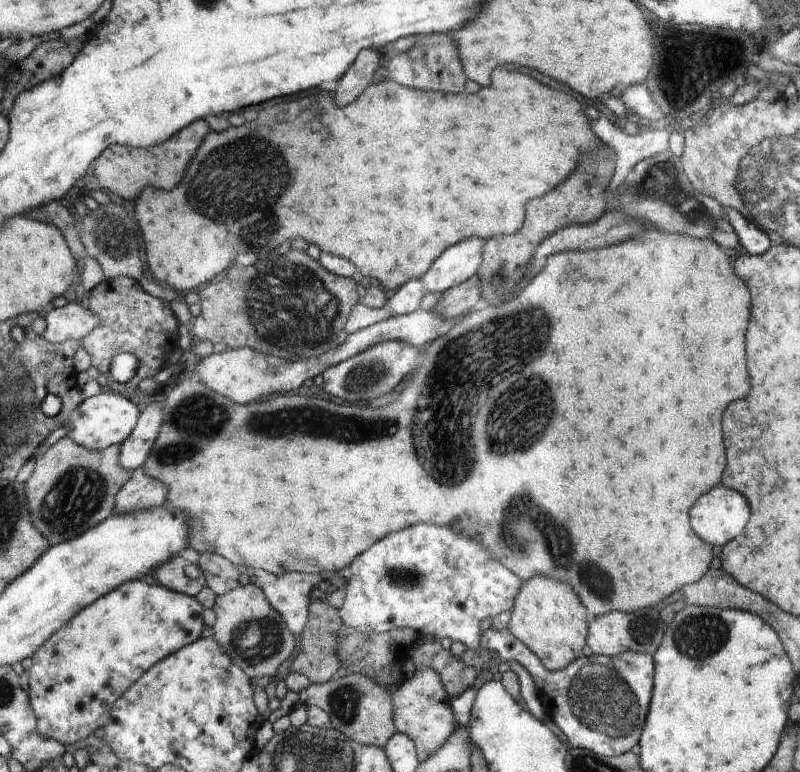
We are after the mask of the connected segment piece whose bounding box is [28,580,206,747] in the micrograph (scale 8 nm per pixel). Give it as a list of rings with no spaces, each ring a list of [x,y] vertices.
[[[132,580],[82,610],[32,657],[28,691],[40,721],[40,734],[44,738],[59,740],[62,744],[77,744],[78,747],[86,744],[88,736],[110,724],[114,706],[153,666],[202,638],[206,628],[205,610],[197,597],[161,584],[148,584],[144,580]]]

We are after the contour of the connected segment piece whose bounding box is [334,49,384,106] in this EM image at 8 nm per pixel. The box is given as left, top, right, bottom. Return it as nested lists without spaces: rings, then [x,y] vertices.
[[[362,49],[358,53],[352,68],[340,82],[337,82],[335,87],[334,100],[338,102],[338,106],[350,104],[362,94],[362,90],[365,90],[366,86],[370,84],[372,74],[376,74],[384,66],[380,60],[384,60],[384,58],[380,53],[376,56],[374,49]]]

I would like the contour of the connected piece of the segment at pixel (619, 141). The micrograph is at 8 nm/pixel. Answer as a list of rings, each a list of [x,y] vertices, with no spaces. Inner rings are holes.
[[[598,118],[592,122],[594,134],[616,152],[616,169],[614,169],[613,181],[610,182],[608,193],[616,194],[618,186],[629,180],[631,170],[645,158],[656,156],[669,150],[668,129],[650,129],[636,135],[628,135],[623,132],[622,126],[616,126],[608,118]]]

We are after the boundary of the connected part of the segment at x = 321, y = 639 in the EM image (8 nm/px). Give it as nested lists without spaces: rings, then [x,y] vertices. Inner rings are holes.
[[[316,586],[310,595],[309,621],[306,622],[305,630],[300,642],[300,653],[294,658],[290,673],[298,672],[304,674],[311,684],[328,682],[339,675],[341,667],[338,658],[337,634],[342,628],[343,622],[338,616],[338,609],[332,607],[328,602],[329,594],[320,591]]]

